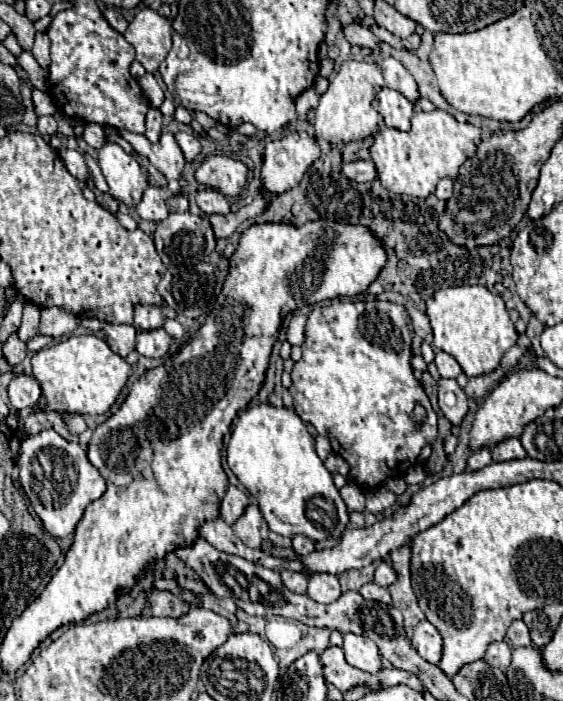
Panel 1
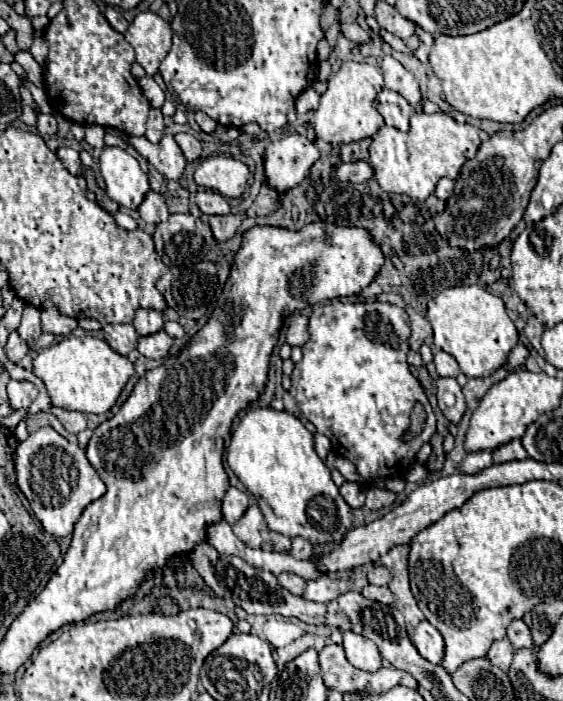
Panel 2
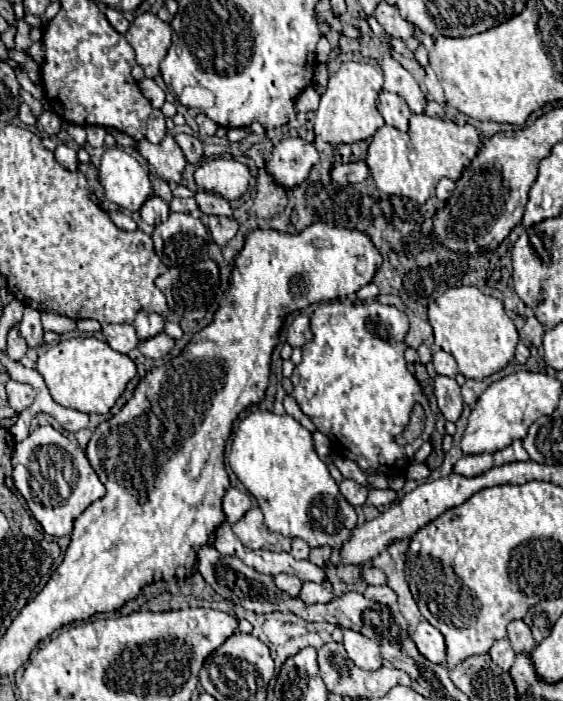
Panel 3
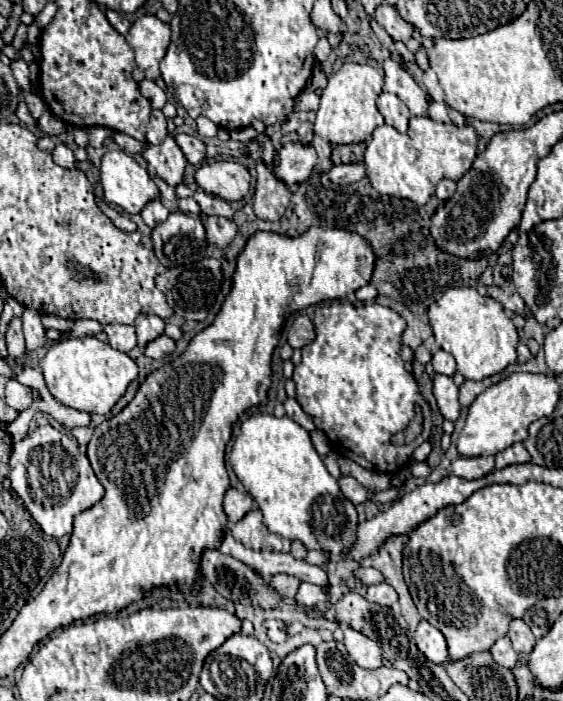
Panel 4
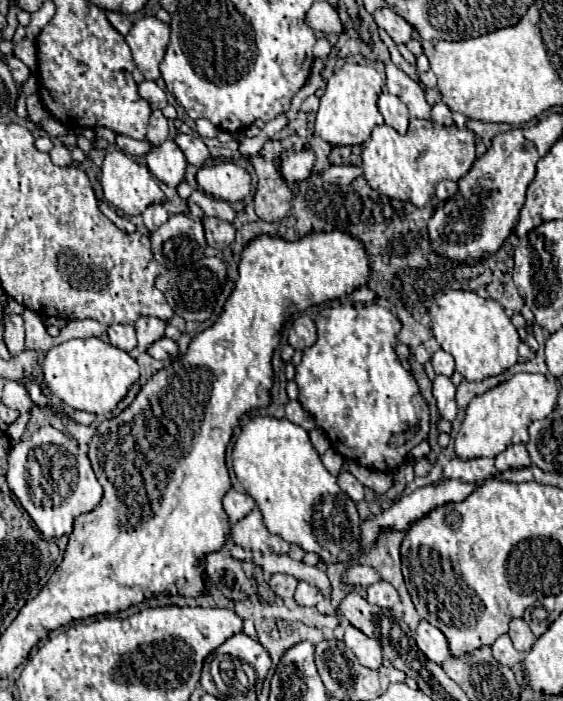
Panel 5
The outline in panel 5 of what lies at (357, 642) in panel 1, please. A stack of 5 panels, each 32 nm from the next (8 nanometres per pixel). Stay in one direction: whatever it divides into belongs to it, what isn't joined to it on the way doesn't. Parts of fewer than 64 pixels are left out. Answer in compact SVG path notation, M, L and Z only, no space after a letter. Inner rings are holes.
M344 624L344 644L354 652L354 656L360 660L362 666L366 666L366 668L382 666L382 650L380 650L380 642L376 638L368 638L354 626Z

